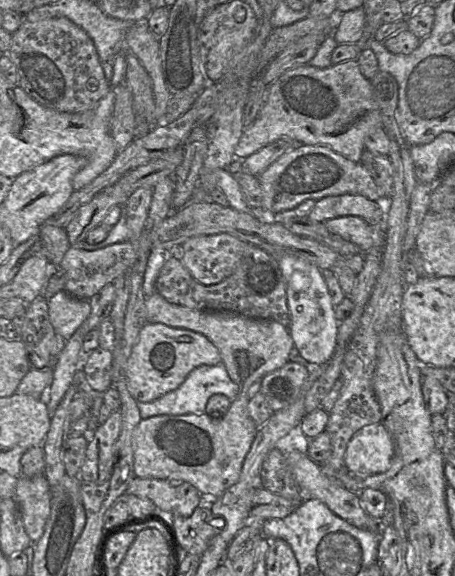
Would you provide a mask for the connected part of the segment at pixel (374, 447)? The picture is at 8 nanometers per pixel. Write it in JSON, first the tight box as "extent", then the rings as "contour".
{"extent":[345,423,394,475],"contour":[[[375,423],[358,430],[347,444],[345,467],[362,475],[386,472],[394,455],[394,444],[384,425]]]}

